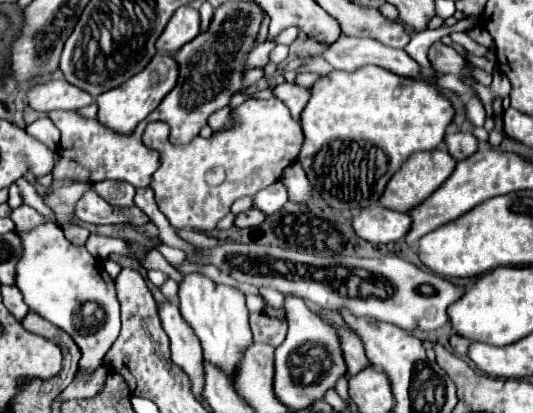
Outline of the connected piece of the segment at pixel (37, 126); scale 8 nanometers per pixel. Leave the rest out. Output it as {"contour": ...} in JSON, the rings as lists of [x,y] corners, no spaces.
{"contour":[[[42,117],[42,119],[34,121],[34,123],[30,123],[30,125],[26,127],[26,133],[30,133],[32,137],[44,141],[50,149],[56,149],[56,147],[58,147],[60,131],[58,131],[58,127],[50,121],[50,117]]]}

